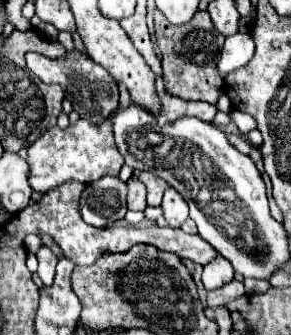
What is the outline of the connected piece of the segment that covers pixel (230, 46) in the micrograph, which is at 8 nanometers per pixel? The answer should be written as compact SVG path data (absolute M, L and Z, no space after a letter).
M233 34L225 40L221 58L219 58L219 72L221 76L229 74L229 70L235 70L243 64L247 64L251 60L255 52L255 44L253 38L249 34Z

